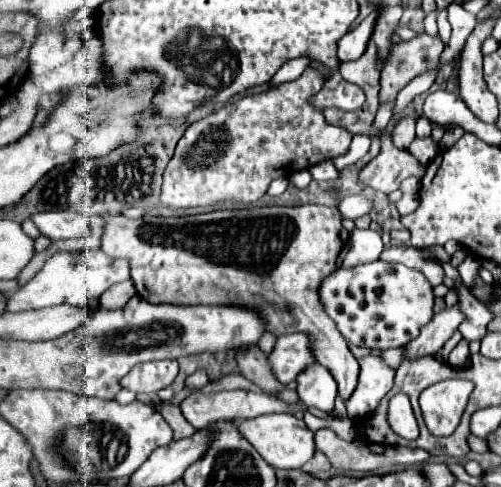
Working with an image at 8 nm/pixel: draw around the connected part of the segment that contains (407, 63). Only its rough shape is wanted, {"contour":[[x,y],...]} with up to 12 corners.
{"contour":[[440,35],[394,43],[380,101],[440,63]]}

